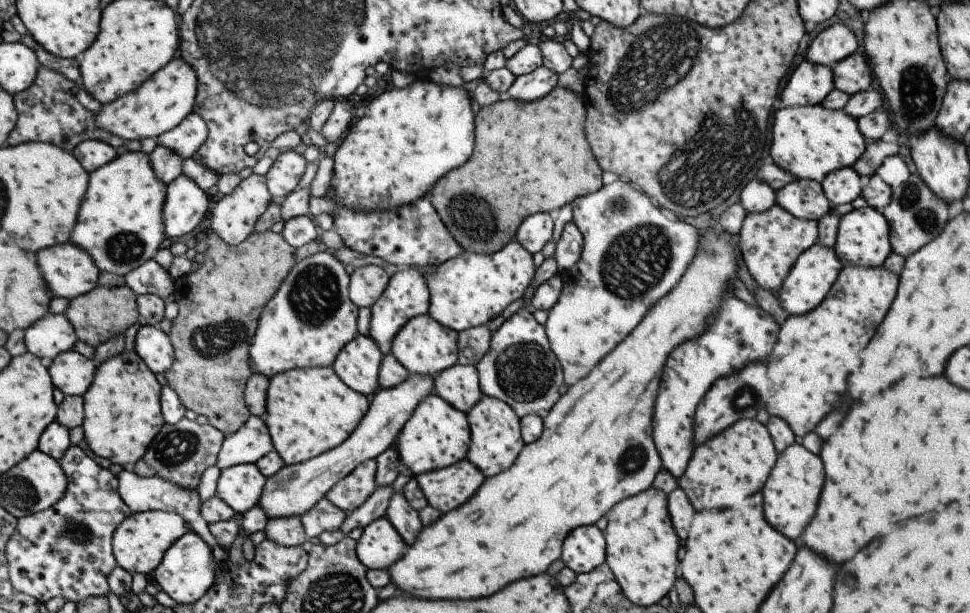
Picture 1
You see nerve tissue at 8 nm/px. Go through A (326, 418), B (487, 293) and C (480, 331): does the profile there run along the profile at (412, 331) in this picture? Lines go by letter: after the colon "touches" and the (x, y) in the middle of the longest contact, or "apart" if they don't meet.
A: apart
B: touches (441, 323)
C: touches (456, 348)

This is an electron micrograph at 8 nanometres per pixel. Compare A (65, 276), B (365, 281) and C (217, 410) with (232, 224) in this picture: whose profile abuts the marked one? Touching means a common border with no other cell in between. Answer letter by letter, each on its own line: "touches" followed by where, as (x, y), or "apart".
A: apart
B: apart
C: touches (227, 243)

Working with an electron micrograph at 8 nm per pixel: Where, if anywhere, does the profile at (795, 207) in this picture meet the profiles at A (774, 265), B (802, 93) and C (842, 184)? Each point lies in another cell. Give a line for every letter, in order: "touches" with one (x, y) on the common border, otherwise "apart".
A: touches (792, 214)
B: apart
C: touches (824, 194)

